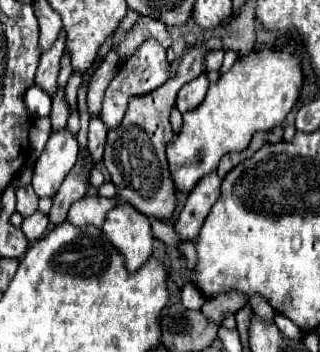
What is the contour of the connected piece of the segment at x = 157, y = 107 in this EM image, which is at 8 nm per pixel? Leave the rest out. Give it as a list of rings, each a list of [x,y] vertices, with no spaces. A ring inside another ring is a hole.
[[[213,37],[199,47],[189,47],[179,59],[179,67],[173,79],[169,79],[165,85],[155,89],[155,93],[149,93],[147,97],[135,97],[135,101],[129,101],[127,113],[119,129],[109,131],[103,163],[111,175],[113,185],[117,187],[117,197],[121,201],[131,203],[137,211],[141,211],[145,217],[155,217],[159,221],[169,221],[177,207],[177,187],[173,179],[169,177],[169,165],[165,157],[167,143],[173,141],[175,133],[169,123],[169,113],[175,105],[177,93],[181,85],[189,83],[191,79],[199,77],[205,71],[205,55],[209,51],[221,49],[223,41],[219,37]]]

